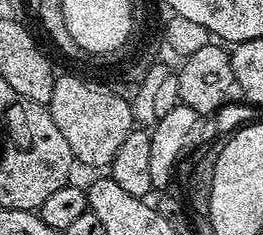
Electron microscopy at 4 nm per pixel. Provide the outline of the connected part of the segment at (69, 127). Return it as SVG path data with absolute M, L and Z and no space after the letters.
M58 74L54 78L47 110L80 166L82 163L85 167L108 168L115 153L119 153L119 145L123 145L123 141L127 141L135 129L133 104L126 96L124 99L111 88L101 83L92 83L89 79L80 79L77 75Z

